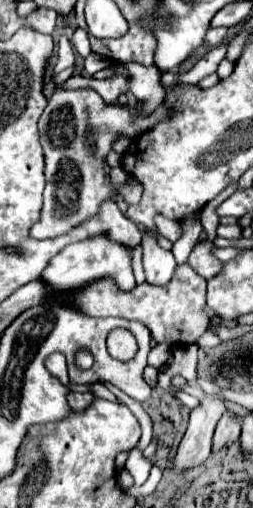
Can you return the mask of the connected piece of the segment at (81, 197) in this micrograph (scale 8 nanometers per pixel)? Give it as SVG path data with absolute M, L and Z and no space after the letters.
M56 89L38 123L40 143L46 155L46 189L40 221L32 225L30 235L34 239L66 235L70 229L94 217L100 205L108 199L114 201L116 195L120 195L126 205L136 205L142 197L142 185L129 185L126 181L114 189L108 179L110 165L106 163L106 155L112 151L116 137L134 139L138 131L152 129L164 117L166 111L162 109L150 117L132 117L128 107L120 103L108 105L94 89Z

